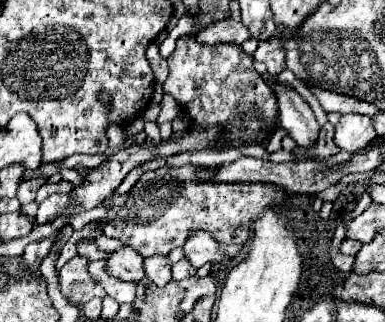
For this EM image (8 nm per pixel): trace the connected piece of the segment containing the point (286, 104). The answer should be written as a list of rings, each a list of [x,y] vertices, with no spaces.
[[[279,82],[275,84],[275,96],[279,102],[279,120],[281,126],[289,132],[289,136],[301,146],[301,148],[311,148],[317,138],[321,126],[317,124],[313,110],[309,104],[295,92],[287,90]]]

